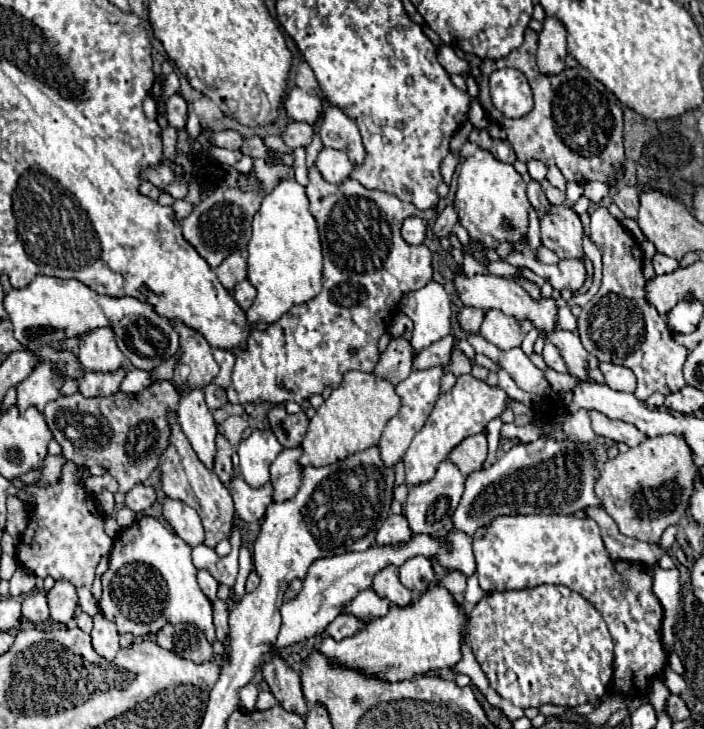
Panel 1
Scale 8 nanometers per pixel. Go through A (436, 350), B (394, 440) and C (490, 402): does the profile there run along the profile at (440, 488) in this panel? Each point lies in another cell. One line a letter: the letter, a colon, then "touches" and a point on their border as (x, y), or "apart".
A: apart
B: apart
C: touches (434, 474)

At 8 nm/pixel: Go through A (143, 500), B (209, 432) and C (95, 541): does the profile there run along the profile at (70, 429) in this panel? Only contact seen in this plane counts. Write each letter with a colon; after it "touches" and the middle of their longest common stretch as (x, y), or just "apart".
A: touches (132, 487)
B: touches (178, 402)
C: touches (74, 463)

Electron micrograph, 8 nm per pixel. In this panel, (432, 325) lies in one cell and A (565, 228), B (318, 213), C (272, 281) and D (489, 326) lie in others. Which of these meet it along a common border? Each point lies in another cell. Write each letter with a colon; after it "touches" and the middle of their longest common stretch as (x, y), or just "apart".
A: apart
B: touches (411, 291)
C: apart
D: apart

